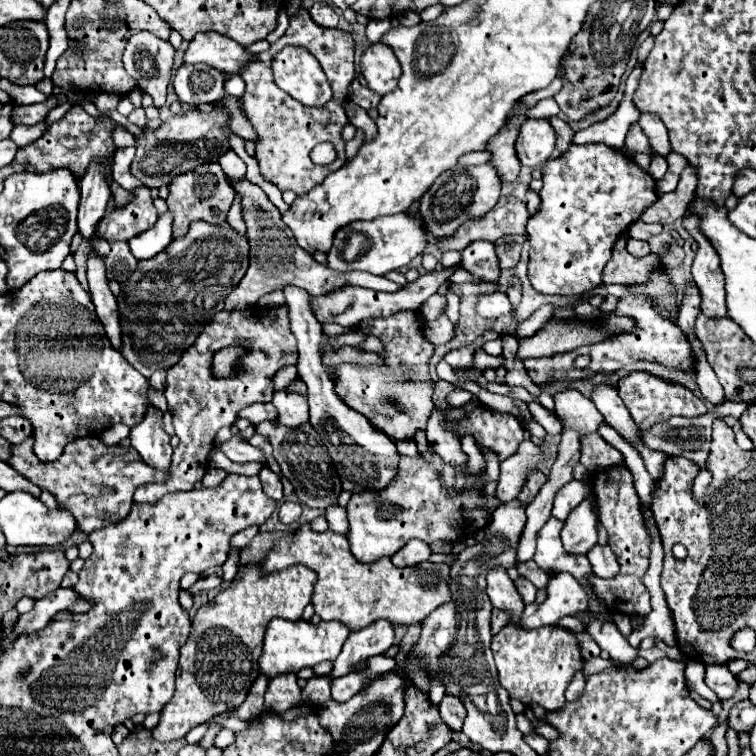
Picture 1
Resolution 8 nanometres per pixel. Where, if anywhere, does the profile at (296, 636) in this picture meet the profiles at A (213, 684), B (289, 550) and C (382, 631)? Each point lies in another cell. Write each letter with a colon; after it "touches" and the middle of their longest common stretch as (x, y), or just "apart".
A: touches (264, 634)
B: touches (338, 621)
C: touches (342, 646)

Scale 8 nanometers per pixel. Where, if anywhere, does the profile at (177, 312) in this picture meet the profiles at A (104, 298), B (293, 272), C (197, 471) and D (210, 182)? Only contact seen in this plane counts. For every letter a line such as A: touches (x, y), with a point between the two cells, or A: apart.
A: touches (120, 324)
B: touches (245, 271)
C: touches (194, 340)
D: touches (200, 220)

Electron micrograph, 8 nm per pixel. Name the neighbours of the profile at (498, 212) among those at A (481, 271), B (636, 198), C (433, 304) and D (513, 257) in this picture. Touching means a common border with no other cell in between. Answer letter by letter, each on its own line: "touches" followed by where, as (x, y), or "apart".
A: touches (475, 241)
B: touches (526, 224)
C: apart
D: touches (509, 234)

